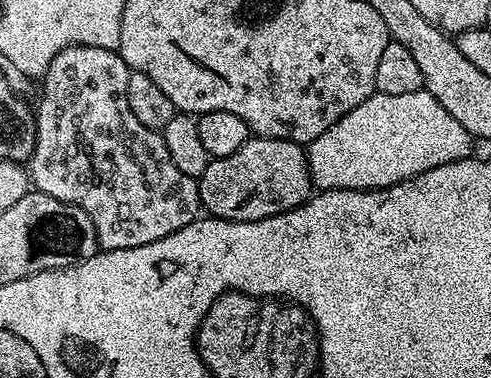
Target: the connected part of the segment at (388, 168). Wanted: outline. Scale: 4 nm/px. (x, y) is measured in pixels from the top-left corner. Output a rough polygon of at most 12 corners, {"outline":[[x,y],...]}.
{"outline":[[374,93],[307,143],[312,185],[381,190],[473,157],[430,96]]}

